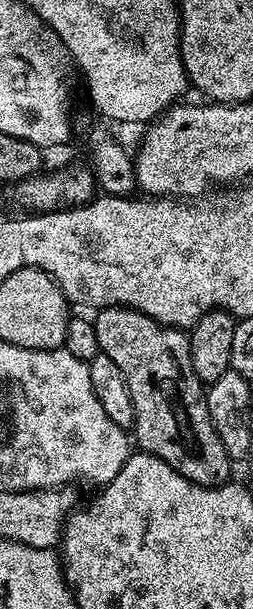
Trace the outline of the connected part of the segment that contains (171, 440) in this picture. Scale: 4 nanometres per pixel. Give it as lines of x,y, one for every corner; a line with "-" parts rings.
105,306
96,314
99,315
94,315
93,321
100,351
105,356
109,356
109,360
113,360
113,364
117,364
117,368
121,368
121,376
125,376
125,384
129,388
129,396
133,400
133,408
135,409
134,445
144,454
152,454
161,460
165,460
165,464
169,464
169,468
181,472
181,476
185,476
185,480
189,480
193,484
198,486
222,486
224,482
232,477
231,466
233,466
233,459
229,456
229,452
225,452
225,444
219,442
219,433
213,424
213,416
209,414
205,384
197,376
197,372
193,368
190,337
180,327
162,326
160,322
153,320
139,310
135,310
132,306

